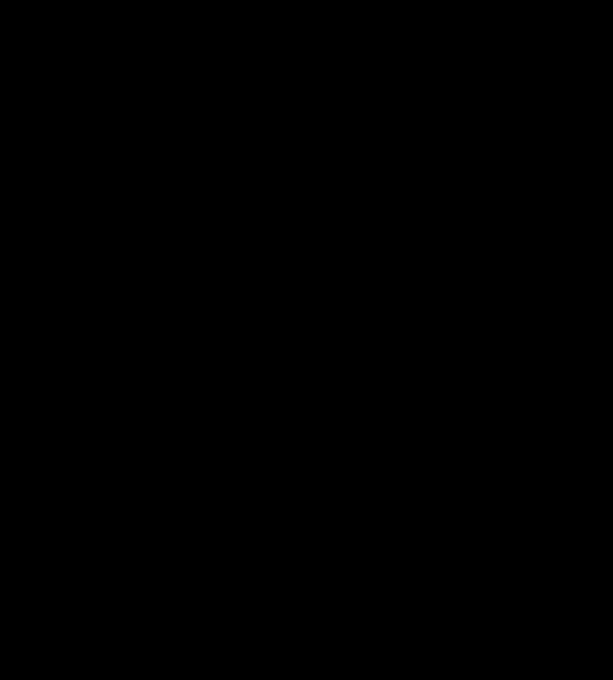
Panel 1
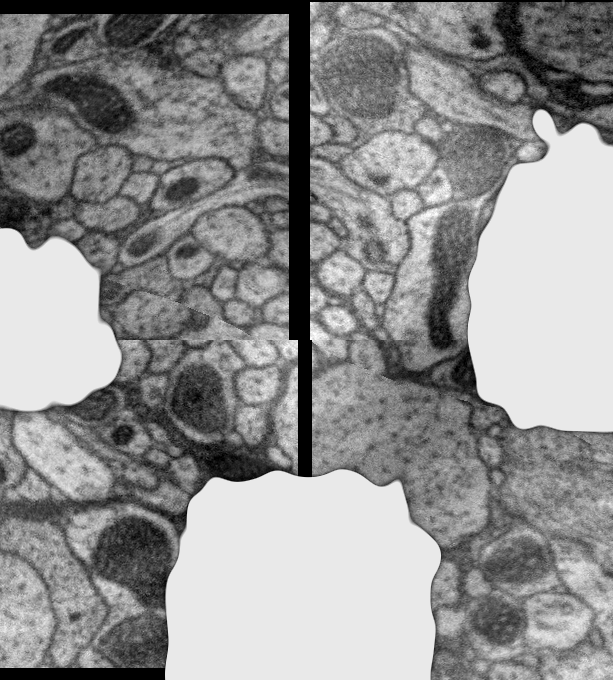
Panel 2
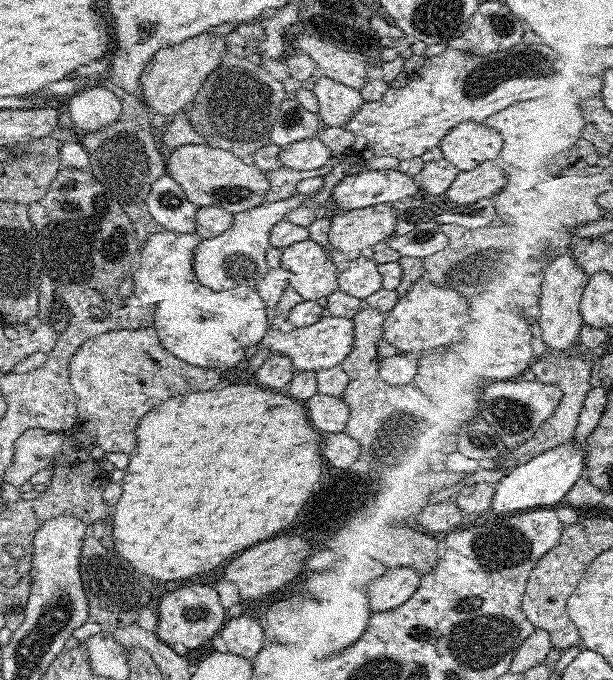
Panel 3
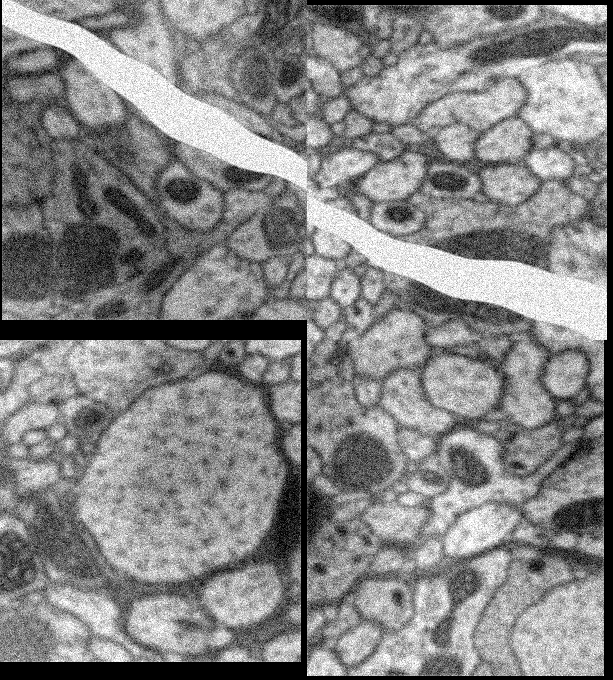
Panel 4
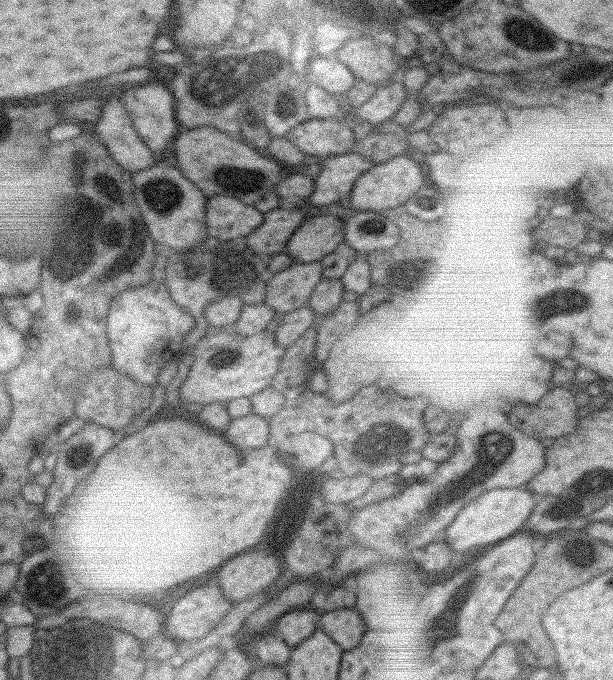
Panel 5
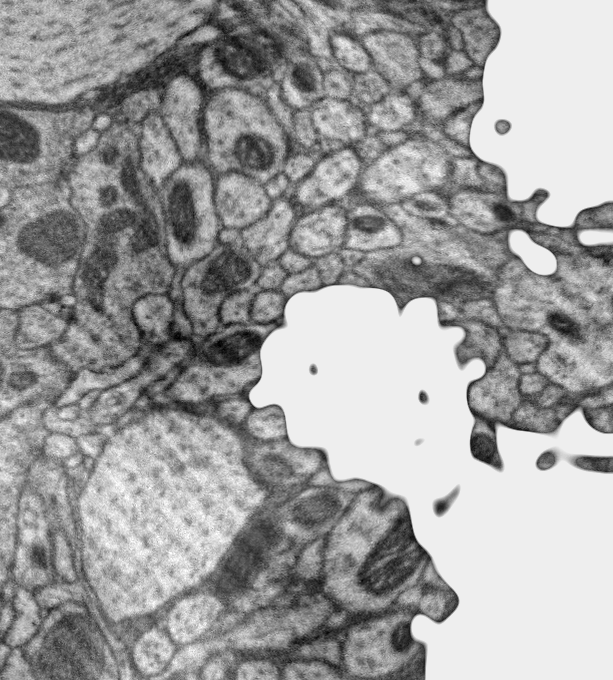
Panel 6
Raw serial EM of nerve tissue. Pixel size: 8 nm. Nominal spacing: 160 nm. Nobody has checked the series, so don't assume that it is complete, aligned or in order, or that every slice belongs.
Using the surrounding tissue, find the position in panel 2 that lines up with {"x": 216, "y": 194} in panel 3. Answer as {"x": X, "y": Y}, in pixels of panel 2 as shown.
{"x": 392, "y": 178}

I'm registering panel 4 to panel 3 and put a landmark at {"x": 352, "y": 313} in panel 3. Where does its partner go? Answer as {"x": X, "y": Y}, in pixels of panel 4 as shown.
{"x": 336, "y": 317}

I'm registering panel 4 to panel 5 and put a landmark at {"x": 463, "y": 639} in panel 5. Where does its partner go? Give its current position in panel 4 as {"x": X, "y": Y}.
{"x": 451, "y": 660}

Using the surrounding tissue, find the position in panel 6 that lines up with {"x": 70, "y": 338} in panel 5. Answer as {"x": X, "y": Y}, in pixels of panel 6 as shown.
{"x": 95, "y": 329}

